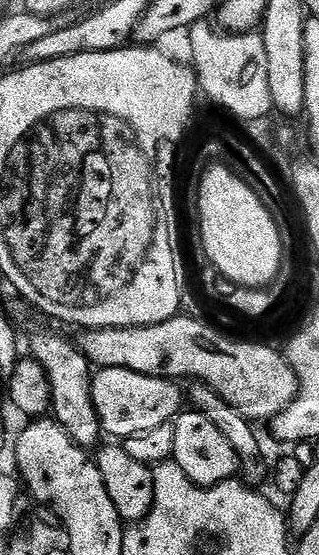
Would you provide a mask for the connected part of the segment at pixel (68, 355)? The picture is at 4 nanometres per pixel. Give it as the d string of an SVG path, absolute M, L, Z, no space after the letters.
M52 331L38 332L29 341L28 347L32 350L29 351L31 358L35 359L48 375L52 394L51 418L59 423L62 430L72 438L77 446L83 449L92 449L92 446L95 448L101 442L99 439L102 439L102 428L92 400L90 364L87 357L84 356L83 350L77 346L75 348L68 340L63 339L60 335L55 335Z

